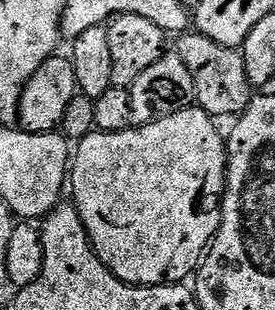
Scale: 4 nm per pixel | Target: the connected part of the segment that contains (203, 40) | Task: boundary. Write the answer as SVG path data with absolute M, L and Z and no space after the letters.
M197 30L179 35L177 40L176 51L184 58L188 70L194 76L194 98L197 107L204 109L211 118L234 118L245 112L250 105L252 89L241 51L220 46L220 42L212 42L212 38Z

